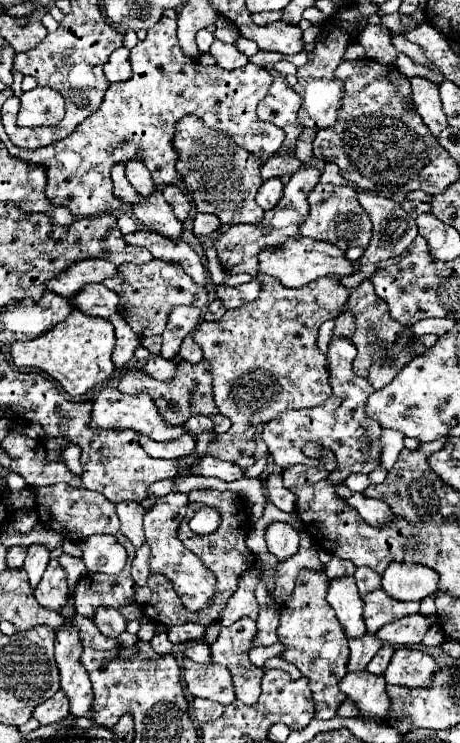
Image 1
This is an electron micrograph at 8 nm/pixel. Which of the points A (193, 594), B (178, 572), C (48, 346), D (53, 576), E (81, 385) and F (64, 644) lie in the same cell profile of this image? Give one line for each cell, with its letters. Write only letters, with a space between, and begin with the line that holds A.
A B
C E
D
F

